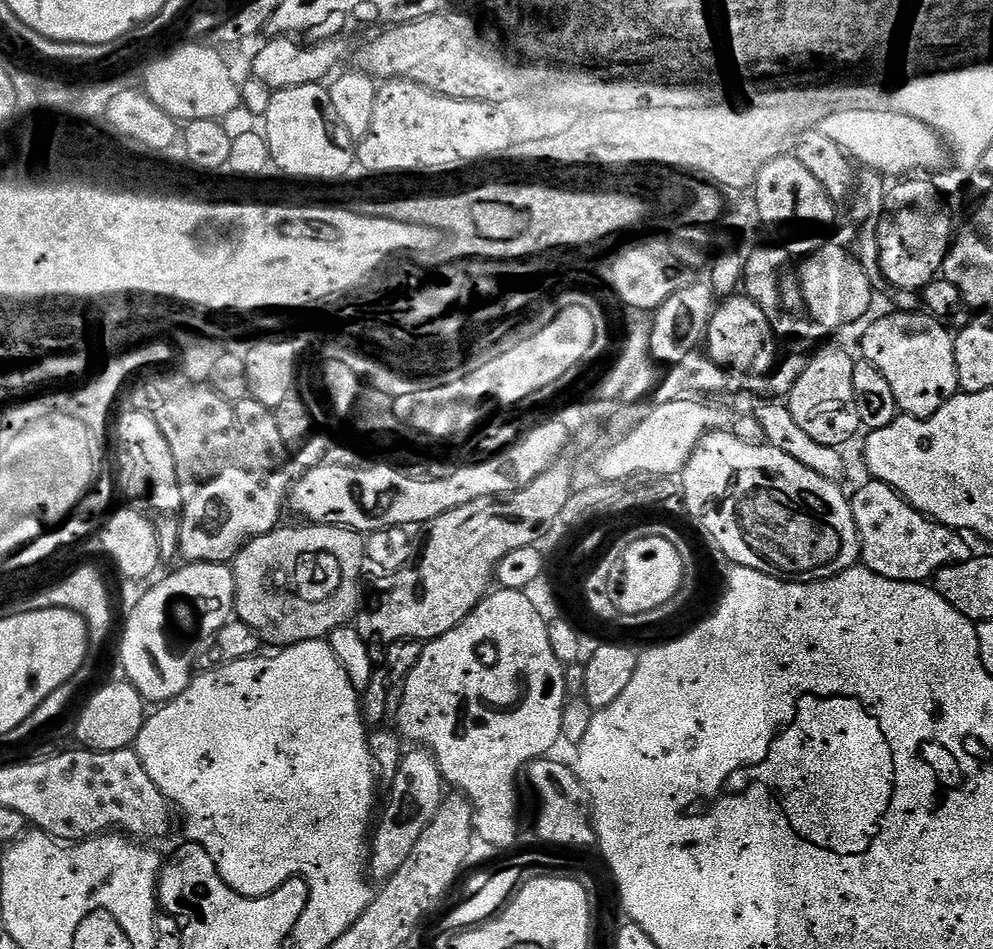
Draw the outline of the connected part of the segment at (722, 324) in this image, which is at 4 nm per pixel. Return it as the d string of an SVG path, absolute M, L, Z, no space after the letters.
M733 294L715 309L708 323L706 333L706 354L729 373L741 372L747 378L765 376L777 363L776 347L778 341L772 332L762 306L758 306L746 294Z

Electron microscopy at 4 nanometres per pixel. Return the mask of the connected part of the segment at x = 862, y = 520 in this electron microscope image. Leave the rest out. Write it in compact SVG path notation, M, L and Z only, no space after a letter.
M874 479L867 483L850 496L854 522L860 535L863 567L887 580L922 584L931 581L946 566L972 559L974 549L968 545L969 537L965 533L929 520L907 504L889 484Z

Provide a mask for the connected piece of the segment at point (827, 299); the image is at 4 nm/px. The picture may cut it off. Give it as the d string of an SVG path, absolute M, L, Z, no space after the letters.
M825 243L803 261L798 268L800 289L808 307L808 314L817 325L824 328L844 328L856 324L872 308L874 289L866 270L840 244Z

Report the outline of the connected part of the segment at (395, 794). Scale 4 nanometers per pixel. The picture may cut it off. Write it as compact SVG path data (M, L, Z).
M419 746L411 750L413 752L408 750L403 753L393 786L386 792L388 805L381 816L379 813L378 823L370 840L370 876L376 882L388 880L402 866L402 862L410 858L410 850L414 850L418 838L422 838L426 826L434 822L434 814L438 814L446 795L444 776L432 753Z

